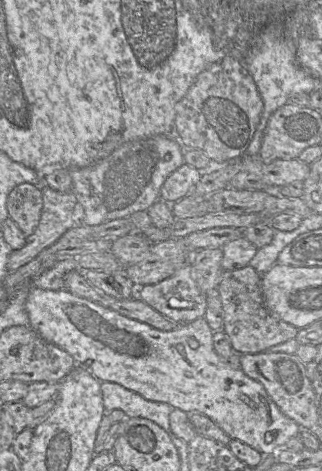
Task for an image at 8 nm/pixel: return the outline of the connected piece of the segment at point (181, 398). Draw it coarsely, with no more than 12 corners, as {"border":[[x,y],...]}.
{"border":[[65,289],[30,327],[100,382],[272,454],[300,433],[213,347],[204,317],[161,331]]}

